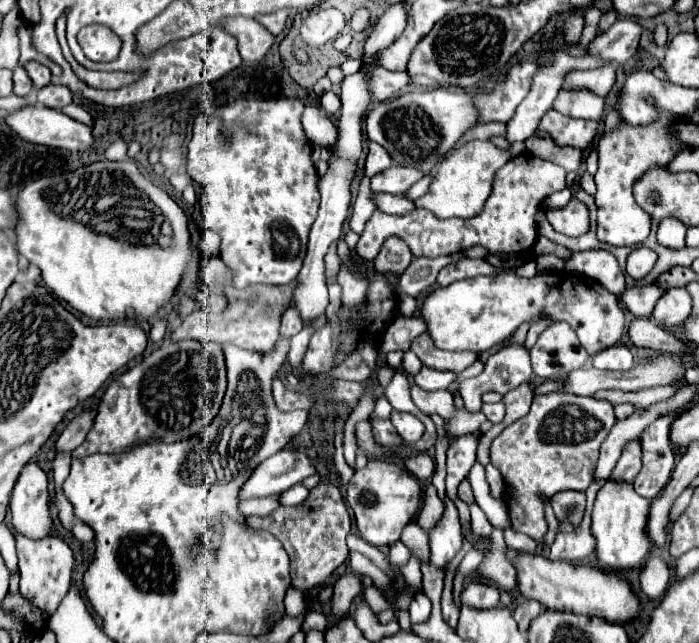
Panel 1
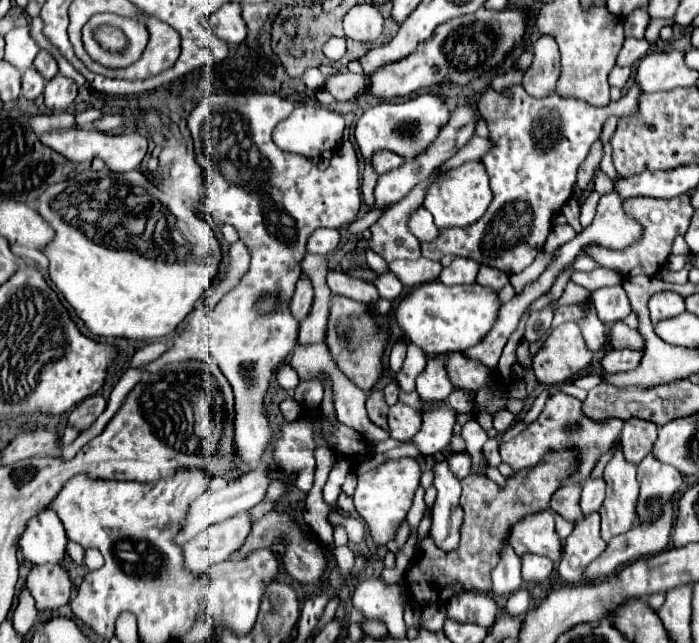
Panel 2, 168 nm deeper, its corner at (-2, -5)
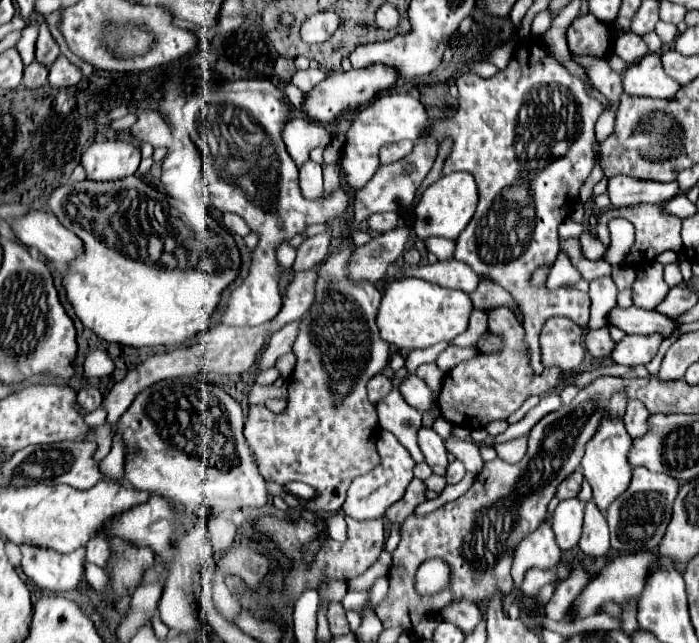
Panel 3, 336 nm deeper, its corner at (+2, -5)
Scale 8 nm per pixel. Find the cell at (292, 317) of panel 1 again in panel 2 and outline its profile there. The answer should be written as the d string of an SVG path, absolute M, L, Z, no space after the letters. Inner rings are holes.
M301 273L299 281L295 285L293 301L291 301L291 313L293 313L293 317L297 321L303 321L309 315L311 303L313 303L313 285L311 285L311 279L309 279L307 273Z

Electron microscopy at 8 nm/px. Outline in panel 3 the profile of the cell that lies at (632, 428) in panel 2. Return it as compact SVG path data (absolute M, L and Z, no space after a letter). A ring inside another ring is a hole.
M639 401L627 403L627 413L623 417L623 423L631 439L643 437L643 433L647 433L647 417L649 417L649 411Z

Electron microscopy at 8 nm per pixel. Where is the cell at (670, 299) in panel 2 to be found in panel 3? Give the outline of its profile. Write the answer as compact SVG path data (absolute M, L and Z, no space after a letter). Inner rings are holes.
M653 263L647 267L643 281L633 283L633 303L641 309L655 309L667 297L669 285L663 281L663 267Z

